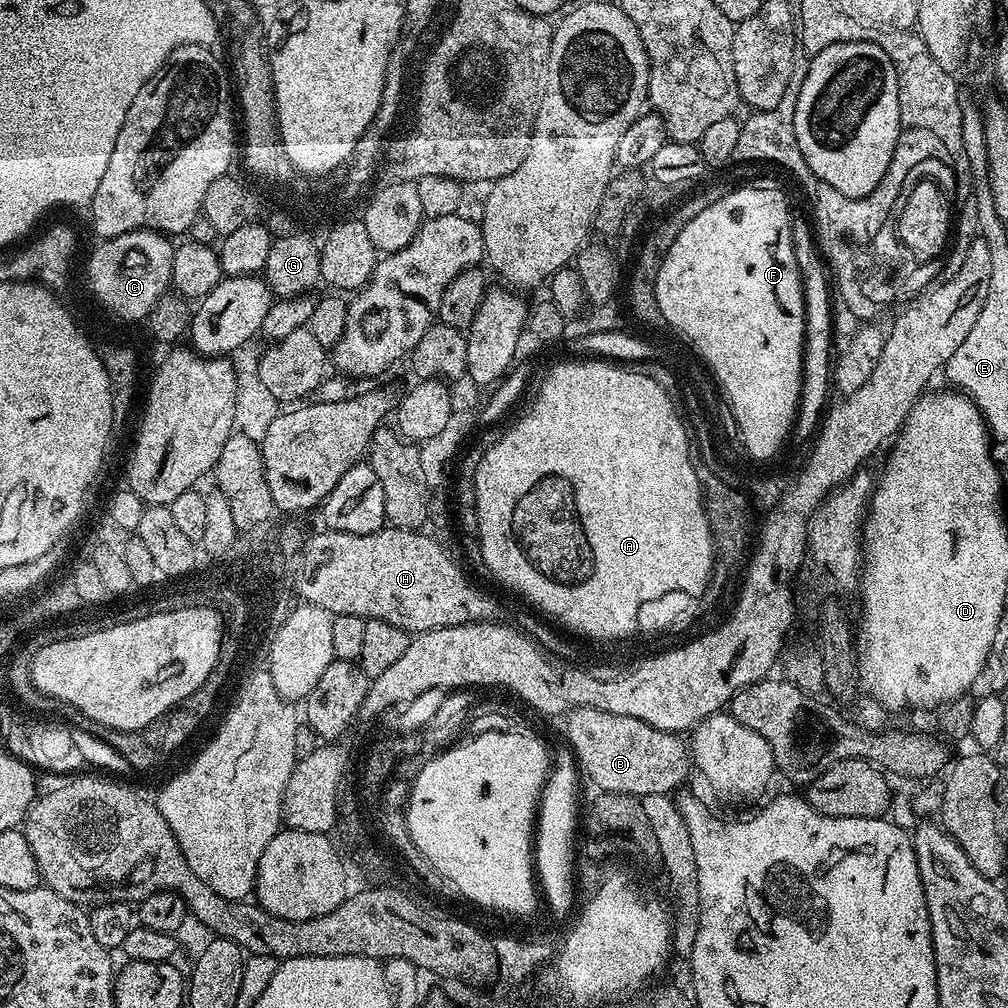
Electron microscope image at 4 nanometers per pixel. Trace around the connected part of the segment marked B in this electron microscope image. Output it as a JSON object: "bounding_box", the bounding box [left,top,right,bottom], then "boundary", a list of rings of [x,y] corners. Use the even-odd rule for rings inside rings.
{"bounding_box":[567,706,690,798],"boundary":[[[581,706],[567,713],[568,739],[579,771],[601,793],[632,795],[639,798],[648,795],[674,793],[676,787],[688,776],[690,748],[674,732],[663,732],[650,727],[638,718],[622,714],[610,714],[601,708]]]}

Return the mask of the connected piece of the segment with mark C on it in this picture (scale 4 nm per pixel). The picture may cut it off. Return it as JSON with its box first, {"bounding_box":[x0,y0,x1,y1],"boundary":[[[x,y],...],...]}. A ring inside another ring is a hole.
{"bounding_box":[88,228,174,321],"boundary":[[[139,228],[97,243],[88,260],[88,284],[102,307],[117,315],[120,321],[143,321],[168,291],[172,282],[174,244],[163,232]]]}

